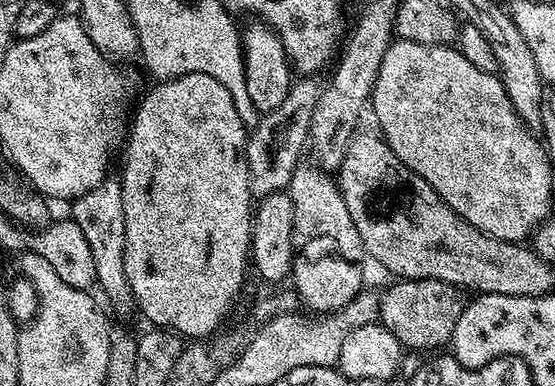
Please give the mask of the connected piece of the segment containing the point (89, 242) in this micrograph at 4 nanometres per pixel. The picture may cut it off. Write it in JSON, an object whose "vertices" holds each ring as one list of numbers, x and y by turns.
{"vertices":[[106,178,94,190,76,197,71,201,70,219,82,230,86,246,90,246,90,255,94,258,96,284,118,307,124,308,133,303,130,282,126,278,126,222,122,214,122,190,119,179]]}

